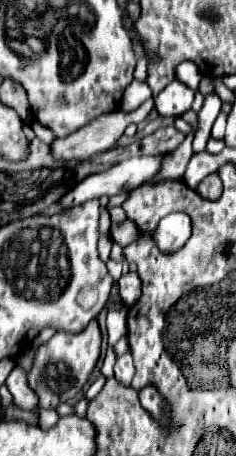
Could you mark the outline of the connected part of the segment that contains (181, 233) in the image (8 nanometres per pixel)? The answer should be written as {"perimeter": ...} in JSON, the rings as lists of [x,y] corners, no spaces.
{"perimeter":[[[187,214],[165,216],[153,234],[157,248],[161,248],[161,252],[167,252],[167,254],[177,252],[189,240],[189,226],[191,224]]]}

